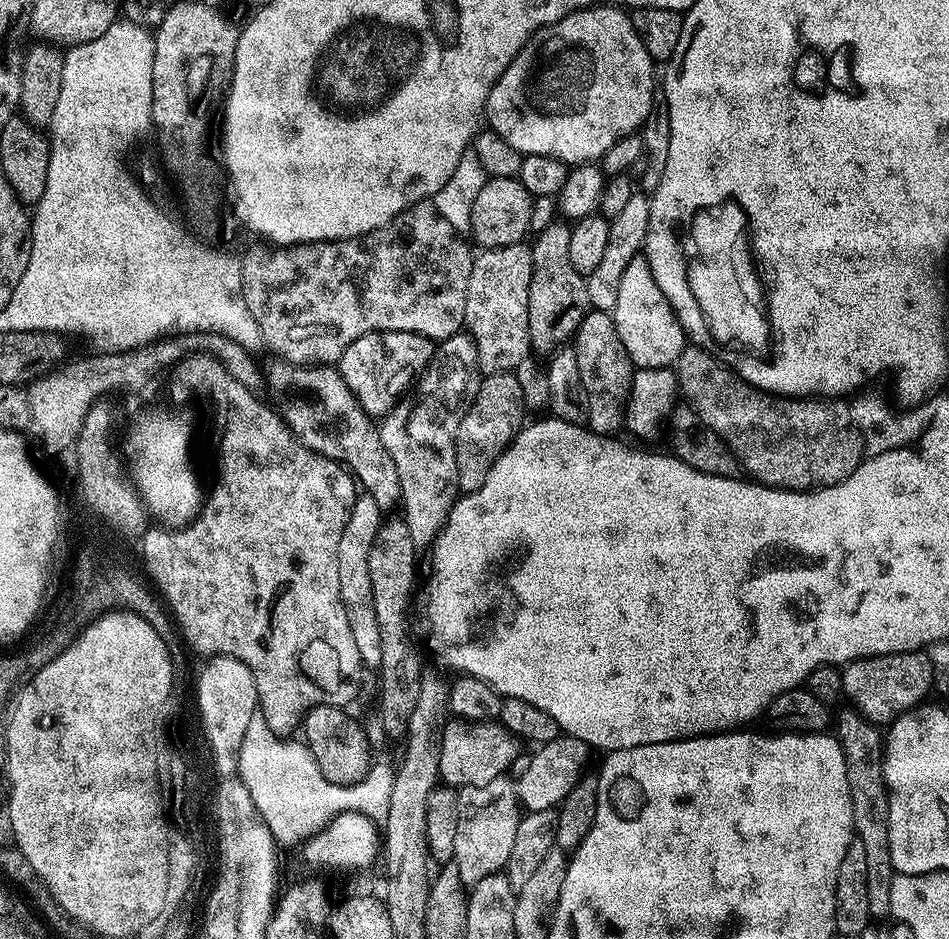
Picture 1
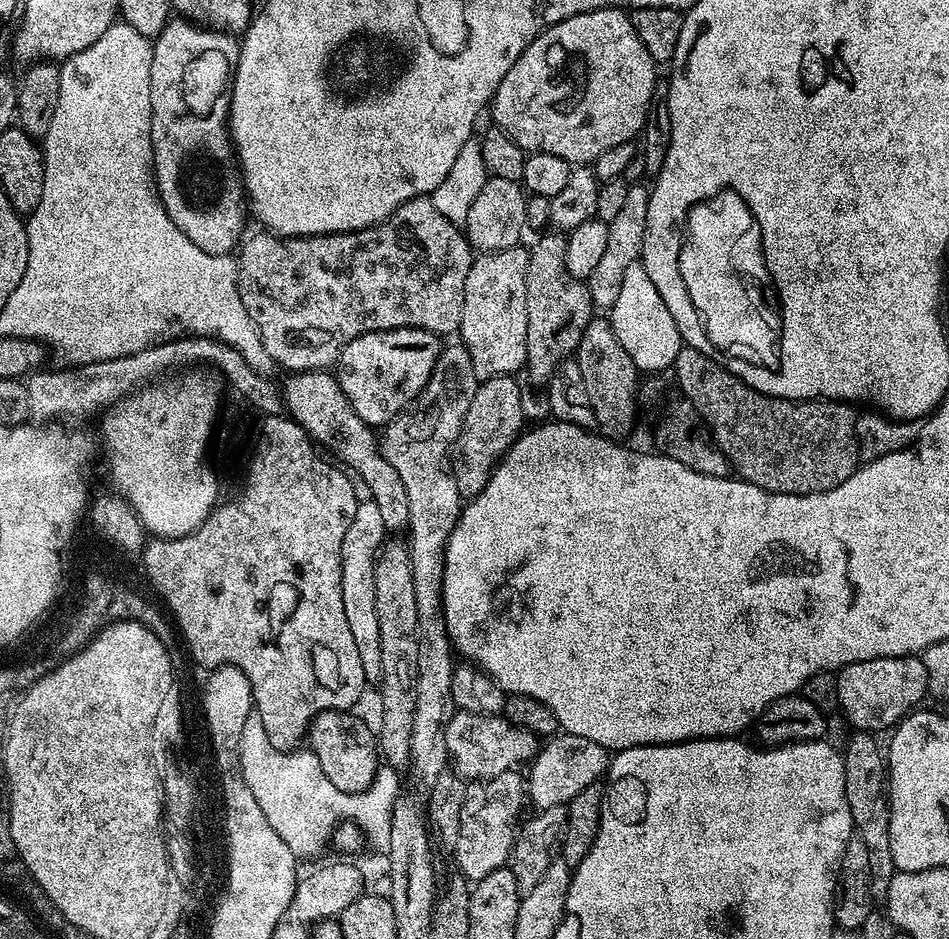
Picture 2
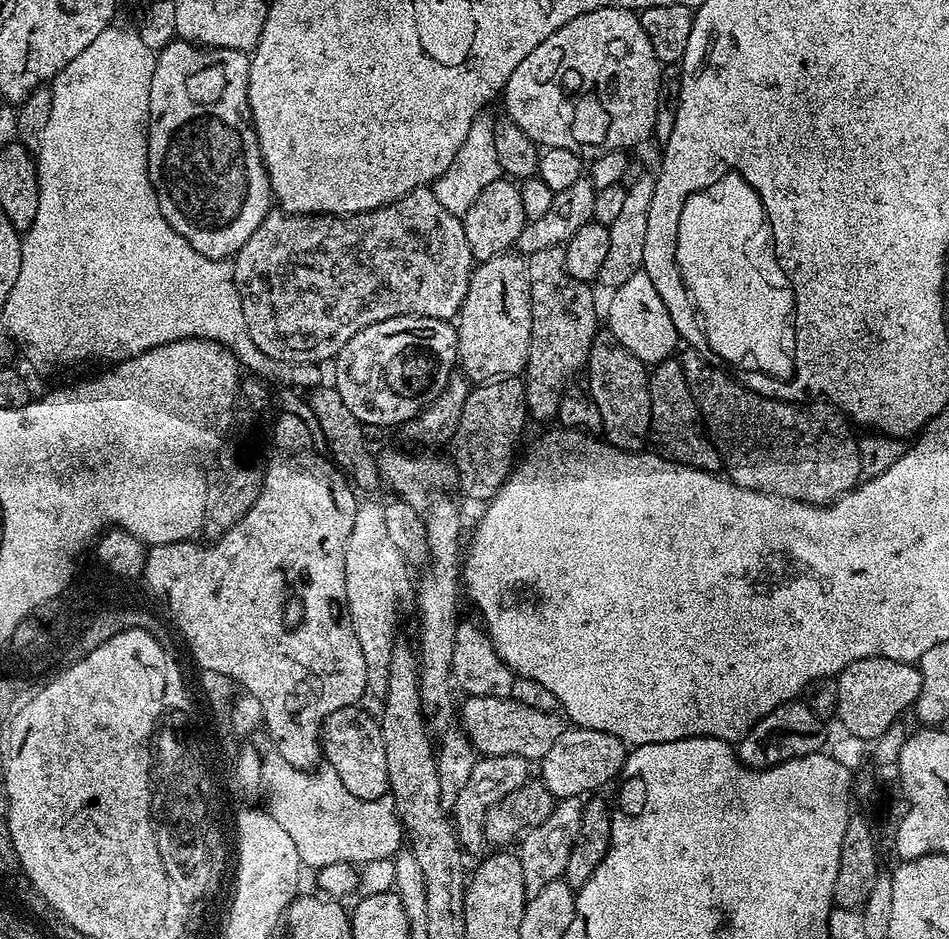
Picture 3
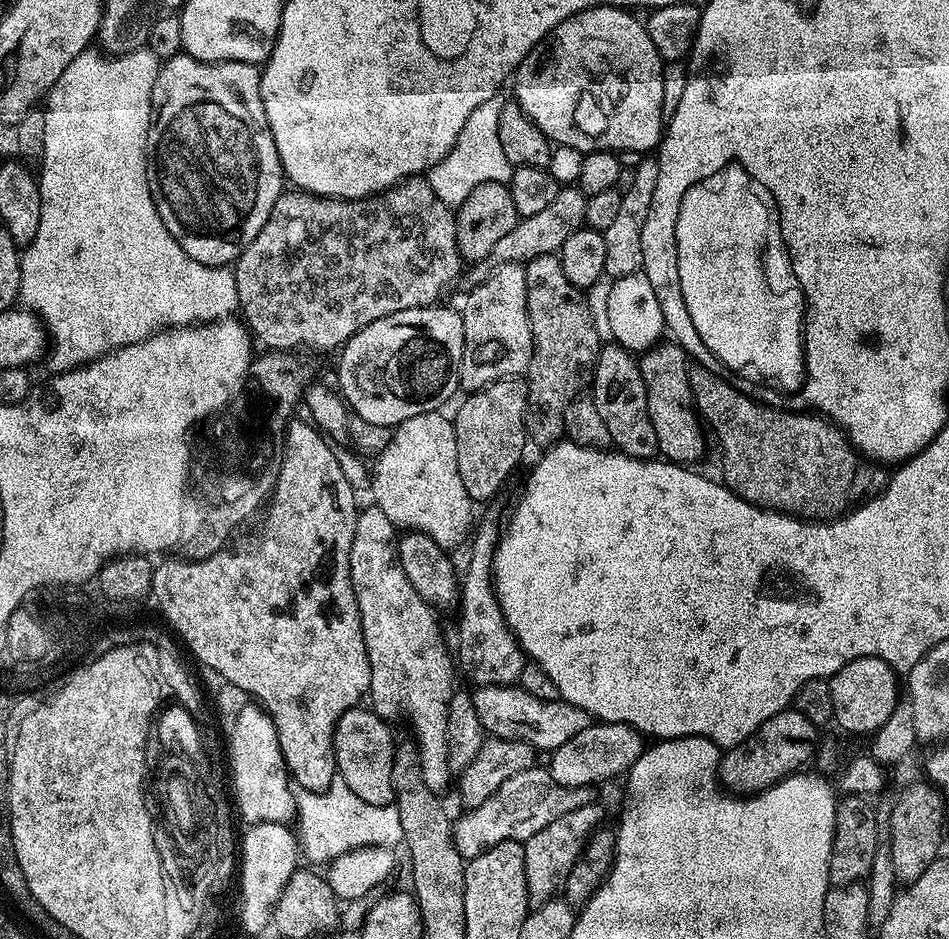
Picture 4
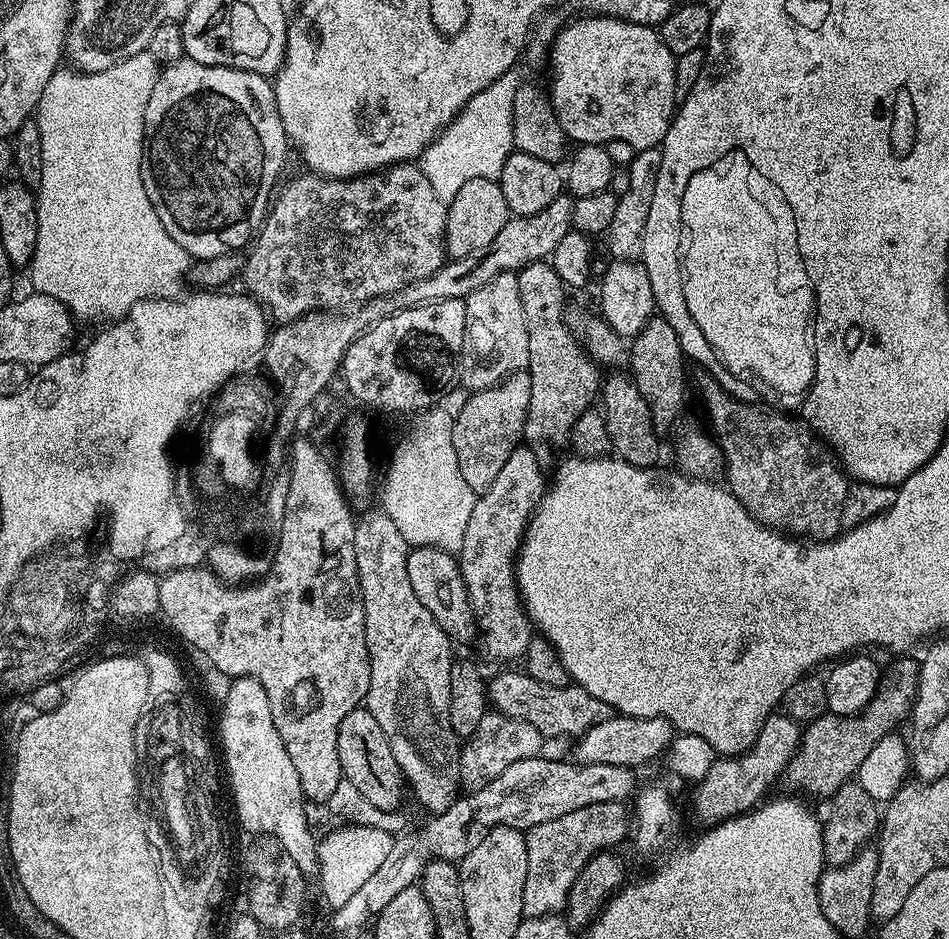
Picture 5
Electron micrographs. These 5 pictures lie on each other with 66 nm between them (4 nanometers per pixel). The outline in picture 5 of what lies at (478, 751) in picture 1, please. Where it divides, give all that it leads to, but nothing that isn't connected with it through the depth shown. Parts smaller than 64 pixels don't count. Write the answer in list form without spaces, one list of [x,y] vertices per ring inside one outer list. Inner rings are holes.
[[[500,672],[493,680],[491,677],[486,684],[486,696],[495,711],[514,717],[522,713],[523,719],[533,724],[545,737],[579,738],[586,730],[614,714],[614,709],[606,702],[594,698],[594,694],[586,694],[586,690],[571,682],[555,688],[538,683],[533,676],[519,676],[516,672]]]

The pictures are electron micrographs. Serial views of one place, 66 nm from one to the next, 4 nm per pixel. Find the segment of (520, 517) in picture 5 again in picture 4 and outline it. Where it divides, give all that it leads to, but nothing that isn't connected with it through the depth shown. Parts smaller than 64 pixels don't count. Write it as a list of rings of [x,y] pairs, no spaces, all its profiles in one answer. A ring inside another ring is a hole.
[[[488,520],[480,529],[477,527],[475,529],[474,535],[471,537],[470,545],[472,544],[472,553],[468,556],[468,569],[463,569],[462,572],[462,587],[460,589],[460,599],[458,601],[458,609],[460,608],[460,656],[458,652],[458,668],[465,672],[470,679],[473,680],[473,685],[476,686],[494,686],[495,684],[511,684],[515,685],[520,679],[522,670],[524,669],[526,663],[526,657],[523,652],[520,650],[520,645],[517,644],[515,636],[512,635],[512,631],[508,628],[508,623],[504,621],[504,611],[500,609],[500,603],[496,601],[496,590],[494,587],[494,577],[492,575],[492,559],[496,553],[496,544],[500,541],[501,529],[496,528],[496,524],[492,520]]]

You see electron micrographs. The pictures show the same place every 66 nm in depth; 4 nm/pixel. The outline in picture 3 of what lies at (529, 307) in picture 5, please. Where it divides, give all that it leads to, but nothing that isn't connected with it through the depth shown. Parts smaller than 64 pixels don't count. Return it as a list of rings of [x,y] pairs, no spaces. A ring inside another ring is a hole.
[[[563,247],[538,250],[526,257],[528,277],[530,278],[530,310],[532,311],[532,329],[530,330],[530,350],[528,361],[522,373],[524,393],[528,415],[535,420],[556,420],[556,411],[564,397],[566,389],[573,383],[576,375],[588,363],[590,346],[598,331],[596,325],[596,296],[592,293],[591,283],[574,278],[566,270],[566,254]]]

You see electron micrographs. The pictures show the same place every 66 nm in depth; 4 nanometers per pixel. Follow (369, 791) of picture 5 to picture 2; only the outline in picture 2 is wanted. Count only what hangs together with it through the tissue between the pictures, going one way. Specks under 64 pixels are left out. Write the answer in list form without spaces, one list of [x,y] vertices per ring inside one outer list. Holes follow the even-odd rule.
[[[337,710],[319,712],[312,719],[310,729],[310,751],[318,758],[322,772],[338,790],[343,792],[364,792],[371,786],[376,772],[382,767],[382,757],[378,751],[378,736],[368,729],[368,724],[351,711]]]

